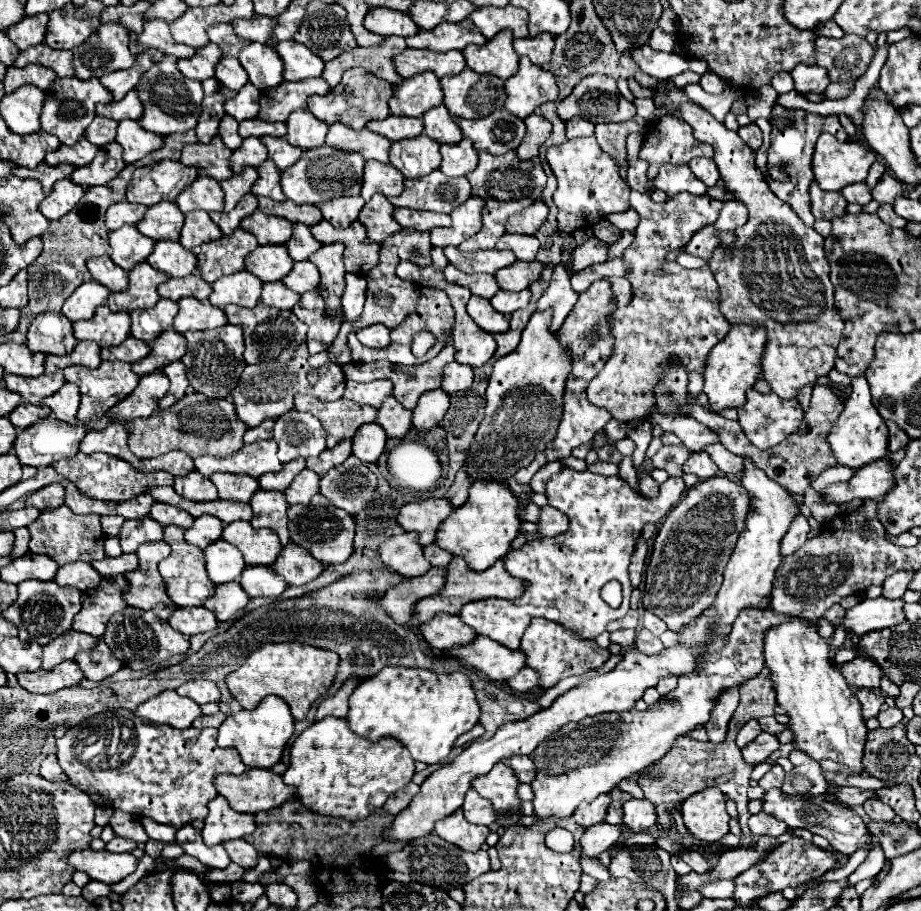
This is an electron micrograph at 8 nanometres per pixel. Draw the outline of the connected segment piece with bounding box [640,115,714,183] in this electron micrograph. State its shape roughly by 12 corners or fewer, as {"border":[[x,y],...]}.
{"border":[[666,115],[648,125],[640,159],[654,183],[662,165],[714,157],[688,123]]}

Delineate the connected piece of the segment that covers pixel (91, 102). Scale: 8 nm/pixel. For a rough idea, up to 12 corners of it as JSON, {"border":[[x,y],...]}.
{"border":[[56,79],[42,129],[76,143],[112,93],[96,79]]}

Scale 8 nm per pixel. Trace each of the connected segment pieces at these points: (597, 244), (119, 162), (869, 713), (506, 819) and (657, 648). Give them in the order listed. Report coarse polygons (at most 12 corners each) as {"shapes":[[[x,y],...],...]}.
{"shapes":[[[594,237],[572,251],[570,273],[608,259],[608,245]],[[116,141],[94,161],[78,167],[72,181],[82,187],[106,185],[126,167]],[[856,691],[862,705],[862,717],[876,717],[882,697],[870,691]],[[504,763],[472,779],[504,827],[518,823],[518,779]],[[638,631],[634,647],[644,655],[656,655],[664,649],[660,639]]]}

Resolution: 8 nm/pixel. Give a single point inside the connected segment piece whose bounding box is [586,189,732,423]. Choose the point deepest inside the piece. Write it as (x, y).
(675, 313)

